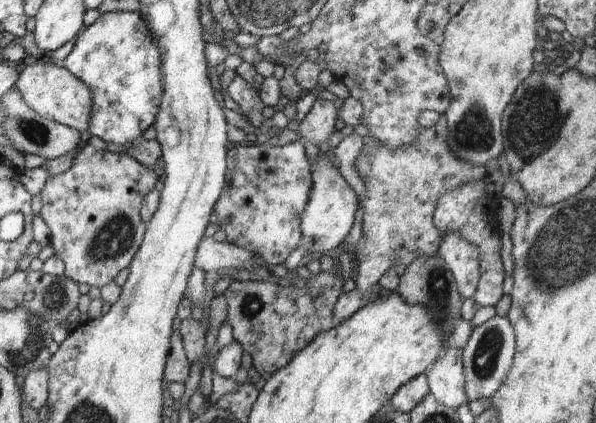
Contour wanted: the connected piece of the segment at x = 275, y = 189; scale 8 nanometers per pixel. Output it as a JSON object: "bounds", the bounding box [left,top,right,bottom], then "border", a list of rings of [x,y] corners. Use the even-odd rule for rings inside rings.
{"bounds":[214,139,312,264],"border":[[[295,139],[284,146],[270,144],[238,143],[226,152],[225,184],[221,196],[214,206],[220,229],[226,234],[228,243],[259,254],[264,264],[283,264],[293,250],[301,244],[301,213],[309,198],[312,185],[311,162],[303,142]]]}

